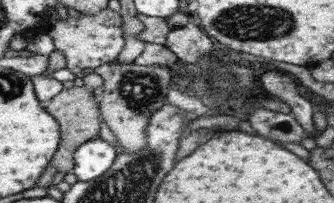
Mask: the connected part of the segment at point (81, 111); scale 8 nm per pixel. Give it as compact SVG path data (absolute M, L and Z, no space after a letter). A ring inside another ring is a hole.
M84 86L65 88L57 93L55 97L51 97L49 101L43 103L43 108L59 124L59 143L55 153L53 153L53 157L51 157L49 165L53 165L53 168L57 172L71 172L71 168L73 167L73 151L81 143L85 143L85 141L100 139L99 122L101 117L99 108L93 98L92 89Z

